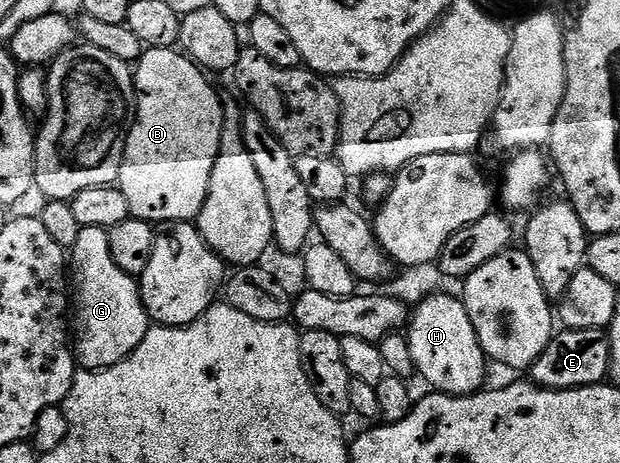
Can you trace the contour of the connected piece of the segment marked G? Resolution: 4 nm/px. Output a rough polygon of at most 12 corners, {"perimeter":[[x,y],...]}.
{"perimeter":[[108,232],[71,251],[71,344],[85,371],[133,354],[150,328]]}

